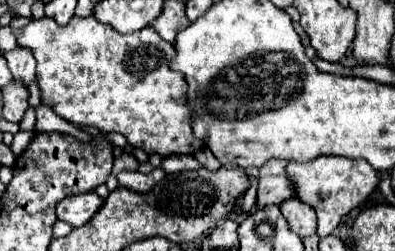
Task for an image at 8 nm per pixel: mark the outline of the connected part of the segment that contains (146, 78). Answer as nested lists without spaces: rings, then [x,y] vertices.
[[[42,17],[32,19],[26,27],[16,31],[18,45],[30,47],[34,51],[34,57],[38,61],[36,77],[42,91],[42,103],[54,109],[62,119],[74,123],[74,125],[90,125],[96,129],[102,129],[106,133],[122,133],[130,145],[142,147],[146,153],[160,153],[162,157],[172,153],[196,153],[200,149],[206,149],[206,141],[198,141],[192,131],[192,113],[186,105],[186,101],[160,101],[164,95],[154,93],[166,93],[166,75],[154,77],[152,71],[164,73],[168,71],[168,65],[174,57],[174,45],[168,41],[162,41],[158,33],[152,27],[140,29],[132,35],[122,35],[114,27],[100,23],[96,17],[72,17],[68,25],[58,25],[54,19]]]

